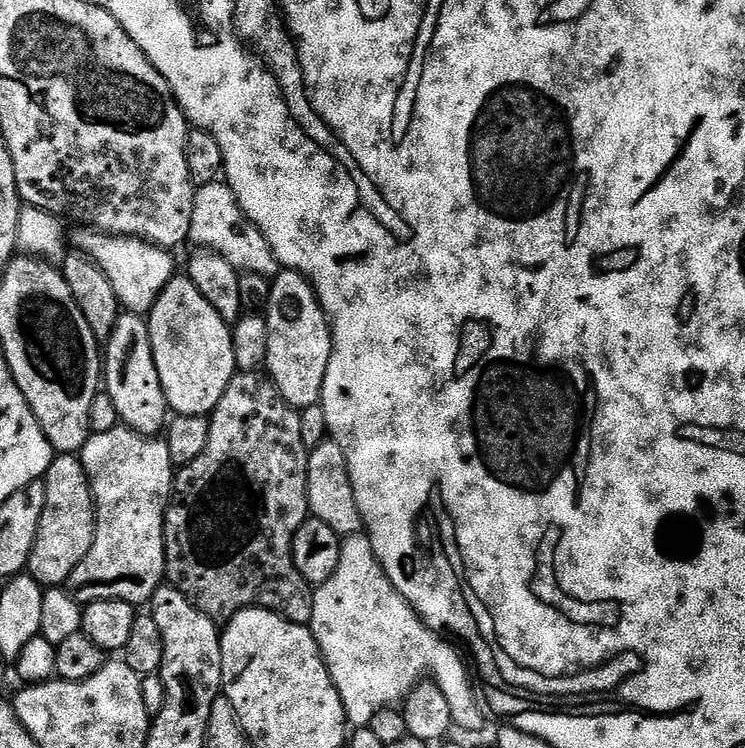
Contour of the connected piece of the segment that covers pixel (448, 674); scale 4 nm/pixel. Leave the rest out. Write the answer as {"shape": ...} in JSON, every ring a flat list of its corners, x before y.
{"shape":[[361,534,359,536,345,536,345,537,343,537,342,543,340,545,340,561,338,562,338,570,334,570,334,574,332,575,332,577,330,579,328,579,328,581,326,583,319,585,319,587,317,587,315,589,315,591,313,591,312,601,314,602,314,614,312,615,312,623,311,623,310,627,311,627,312,633,314,634,314,638,318,642,318,646,320,647,320,653,322,654,322,658,324,659,324,661,326,662,326,666,328,667,328,673,330,674,330,678,334,682,334,686,336,687,336,689,338,690,338,694,342,698,342,706,344,707,344,715,347,716,349,725,355,726,356,728,369,727,369,725,371,725,372,719,374,717,376,717,377,713,391,709,393,706,403,705,404,701,408,699,409,693,412,692,412,689,416,686,416,684,418,684,421,681,422,677,425,677,422,675,427,673,428,675,430,675,427,677,430,677,435,682,435,684,437,684,439,686,439,688,442,690,442,694,446,694,446,698,450,702,450,710,452,711,452,715,453,715,453,717,458,718,459,727,461,724,461,726,464,727,466,731,476,732,479,730,480,727,483,726,484,712,482,709,479,708,478,705,476,705,476,696,474,693,472,693,471,682,468,681,469,665,466,663,466,660,465,660,466,665,464,665,463,658,460,657,459,654,456,653,455,650,452,649,451,646,448,645,447,642,443,640,443,639,445,639,445,637,443,635,440,635,440,634,433,632,431,628,428,628,424,624,423,620,421,620,420,615,418,615,418,613,416,613,415,610,406,602,406,598,402,598,402,594,398,594,398,590,396,589,396,587,394,585,392,585,392,583,390,582,390,578,386,574,386,570,380,564,379,558,376,557,376,551,372,548,372,541,368,539,367,535]]}

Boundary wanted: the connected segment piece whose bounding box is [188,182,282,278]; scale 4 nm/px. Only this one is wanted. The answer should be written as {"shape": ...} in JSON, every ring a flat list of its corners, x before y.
{"shape":[[224,182,201,184,197,187,188,240,200,248,208,248,212,252,222,254,226,262,230,262,236,269,245,273,271,278,282,271,270,242,266,242,258,226,248,223,236,195]]}

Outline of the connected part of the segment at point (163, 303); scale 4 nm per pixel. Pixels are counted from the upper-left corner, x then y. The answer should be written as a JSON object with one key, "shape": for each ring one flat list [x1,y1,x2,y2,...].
{"shape":[[187,274,173,275,172,281,154,302,151,312,147,313,146,319,150,330,154,366,158,366,158,378,162,382,169,409,177,416,208,416,216,409,222,394,226,394,233,376,238,372,229,321,224,320,222,314,218,314,218,310,210,306,210,302,206,302,202,290,194,286]]}

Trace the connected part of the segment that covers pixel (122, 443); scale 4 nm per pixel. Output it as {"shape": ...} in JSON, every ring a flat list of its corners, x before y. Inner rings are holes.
{"shape":[[117,426,114,430,92,432,78,455,88,475,88,481,92,487,92,497,96,499,96,537,90,546,90,554,86,554,86,558,74,570,74,574,67,582,67,587,75,590,78,593,79,599,84,602,94,600,121,600,133,606,141,606,140,604,147,605,151,601,153,594,155,594,156,589,165,583,166,569,168,567,168,559,164,553,164,521,168,518,168,509,174,500,178,468,172,462,172,455,170,454,170,446,168,445,167,439,143,436,141,432,136,432,133,428]]}

